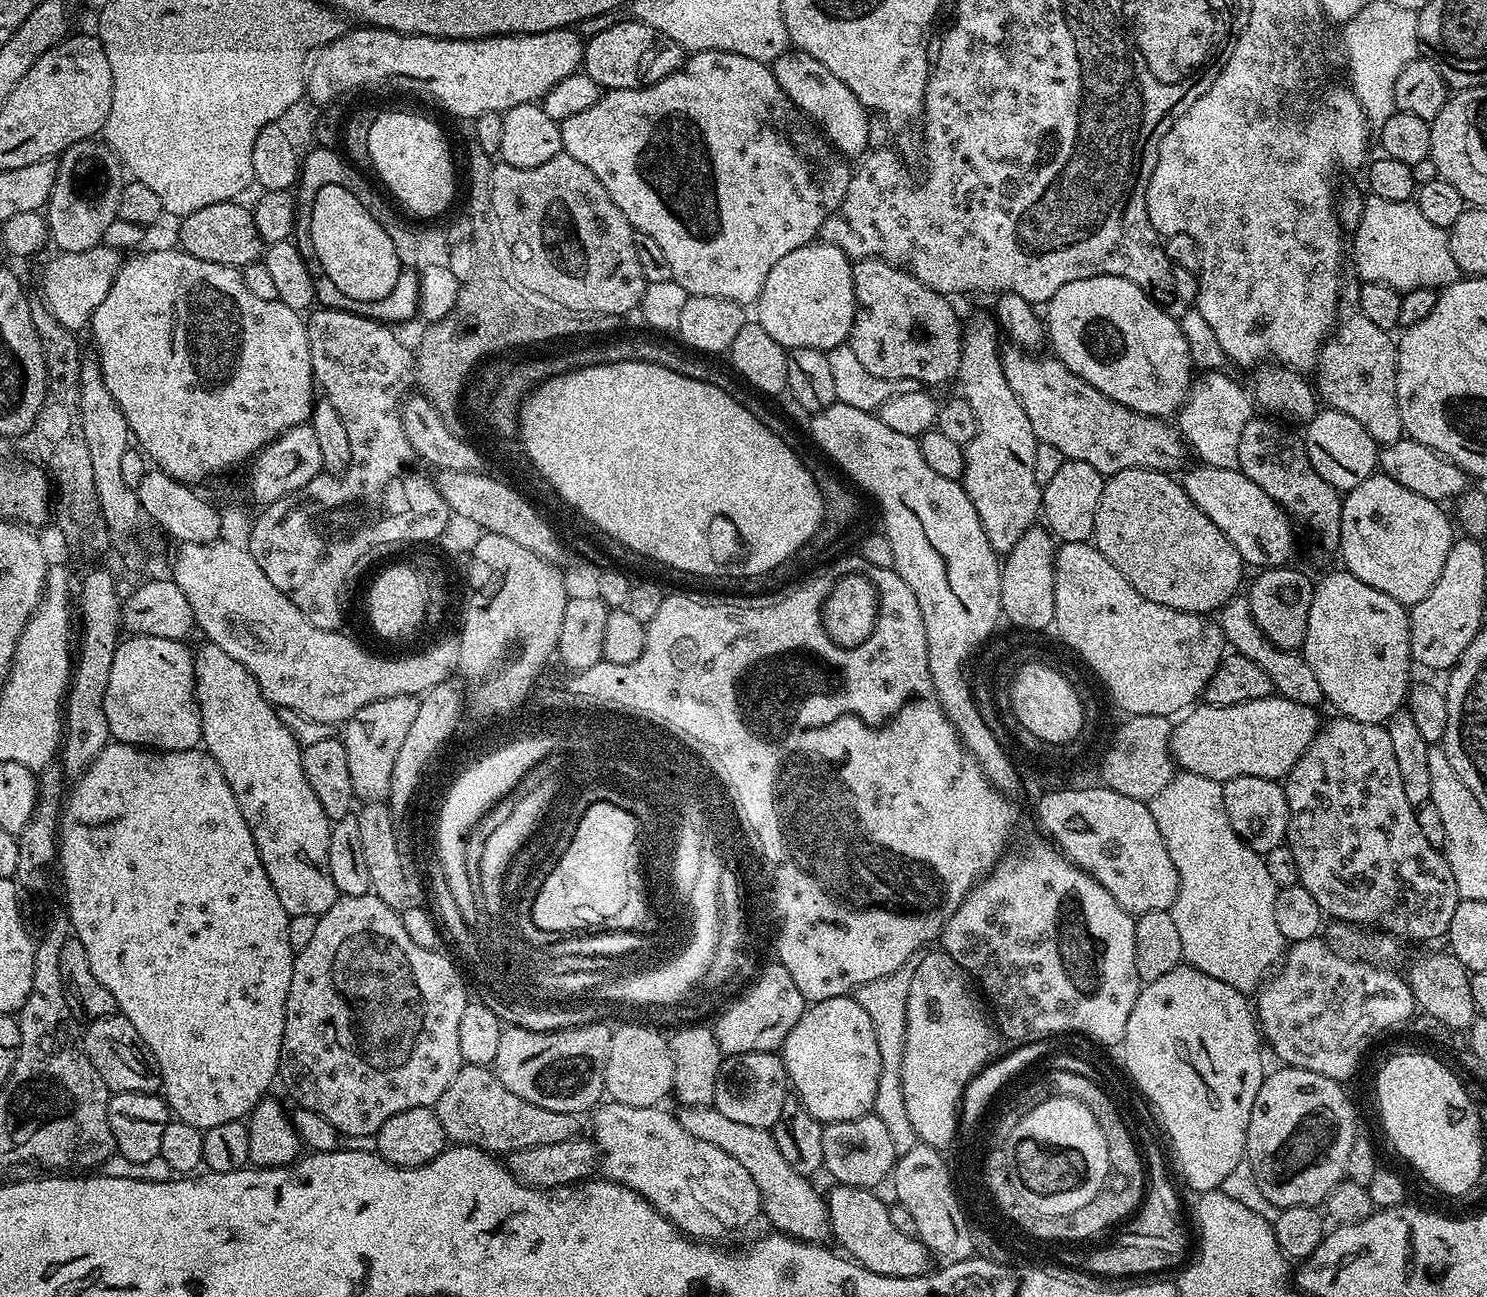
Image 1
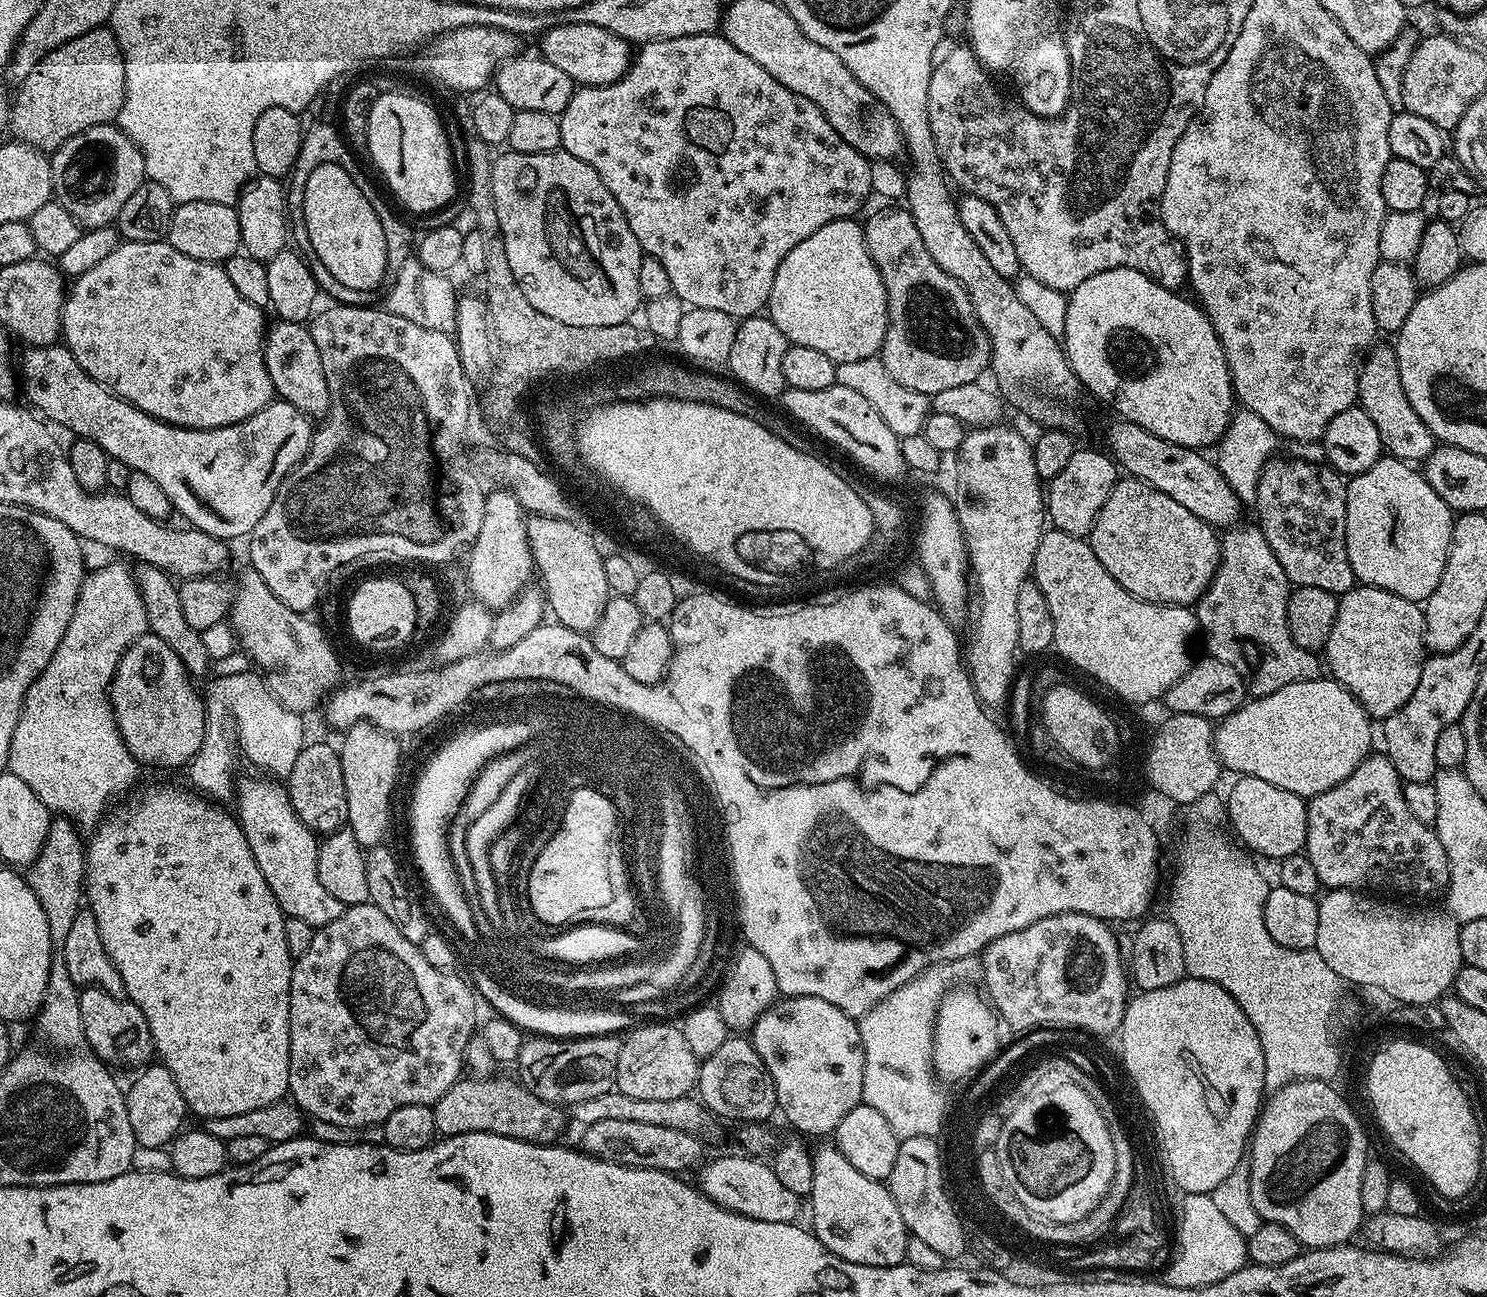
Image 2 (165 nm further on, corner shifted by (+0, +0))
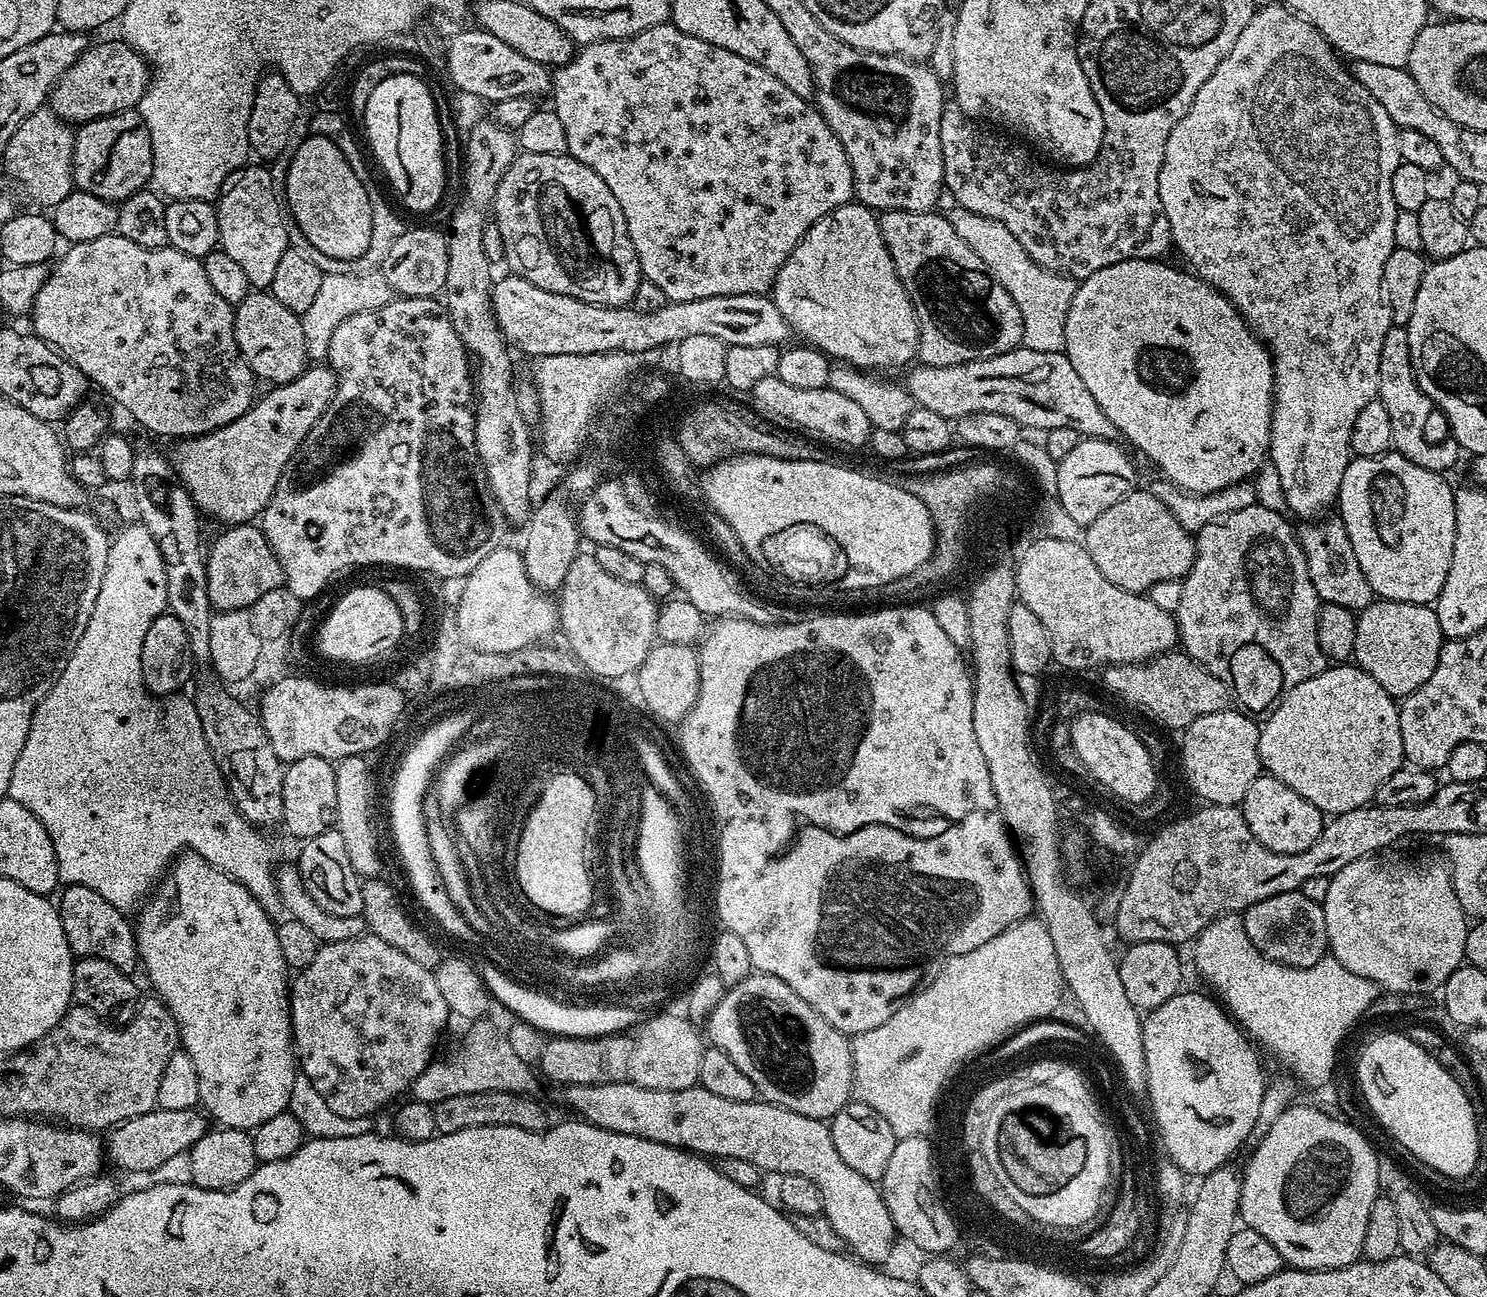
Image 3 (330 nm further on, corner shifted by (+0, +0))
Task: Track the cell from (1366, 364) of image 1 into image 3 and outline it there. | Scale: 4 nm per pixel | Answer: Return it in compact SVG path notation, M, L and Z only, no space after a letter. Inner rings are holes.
M1393 326L1388 332L1386 342L1382 342L1382 358L1378 362L1378 386L1378 398L1390 414L1392 448L1414 462L1414 466L1422 466L1422 470L1448 474L1455 466L1456 459L1462 456L1462 449L1460 443L1451 438L1440 440L1437 444L1431 444L1427 440L1428 423L1432 420L1434 405L1416 381L1414 366L1410 362L1407 327Z

